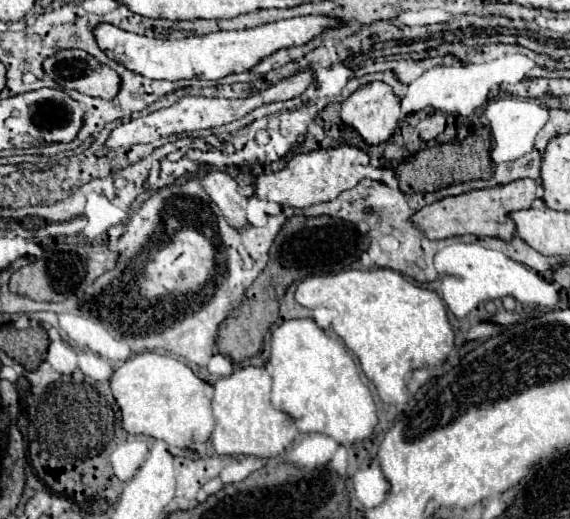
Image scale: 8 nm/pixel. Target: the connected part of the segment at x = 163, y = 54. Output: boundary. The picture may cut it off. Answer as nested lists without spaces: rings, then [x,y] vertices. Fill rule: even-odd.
[[[300,16],[280,22],[262,24],[248,30],[234,32],[212,32],[206,36],[188,36],[180,40],[158,40],[140,34],[124,32],[112,24],[100,24],[94,30],[98,46],[120,64],[128,66],[132,72],[142,74],[152,80],[182,80],[182,78],[202,78],[202,80],[220,80],[230,74],[248,72],[264,58],[274,52],[290,46],[306,44],[322,36],[328,28],[340,28],[342,20],[332,16]],[[128,62],[128,64],[126,64]]]

